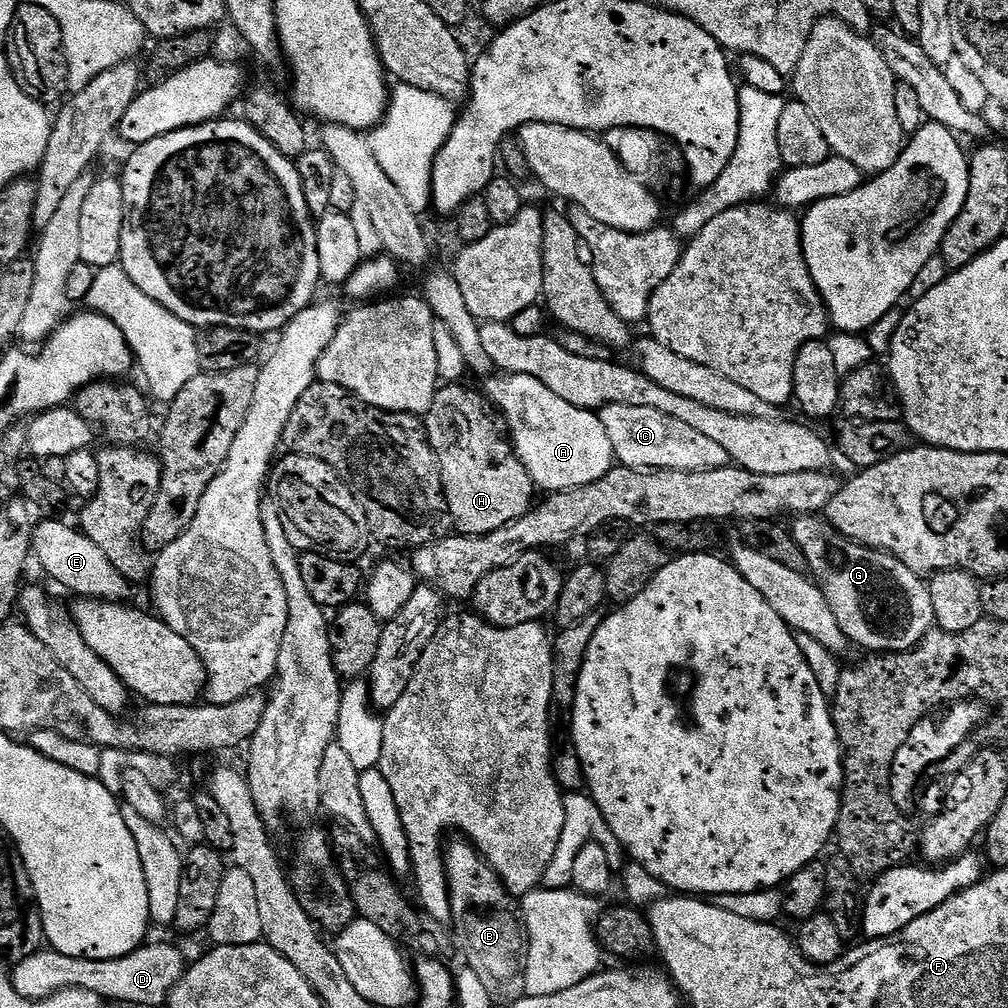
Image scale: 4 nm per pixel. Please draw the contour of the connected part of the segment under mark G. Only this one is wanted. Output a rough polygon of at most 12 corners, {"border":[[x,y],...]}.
{"border":[[819,515],[790,531],[838,626],[868,654],[936,623],[921,573]]}

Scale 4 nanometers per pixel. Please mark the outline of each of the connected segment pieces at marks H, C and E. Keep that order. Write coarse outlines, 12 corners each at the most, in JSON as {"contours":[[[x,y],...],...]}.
{"contours":[[[440,386],[422,419],[453,529],[485,536],[538,489],[485,393]],[[650,406],[598,415],[625,468],[729,467],[706,434]],[[44,518],[34,560],[73,597],[124,602],[130,581],[79,527]]]}

